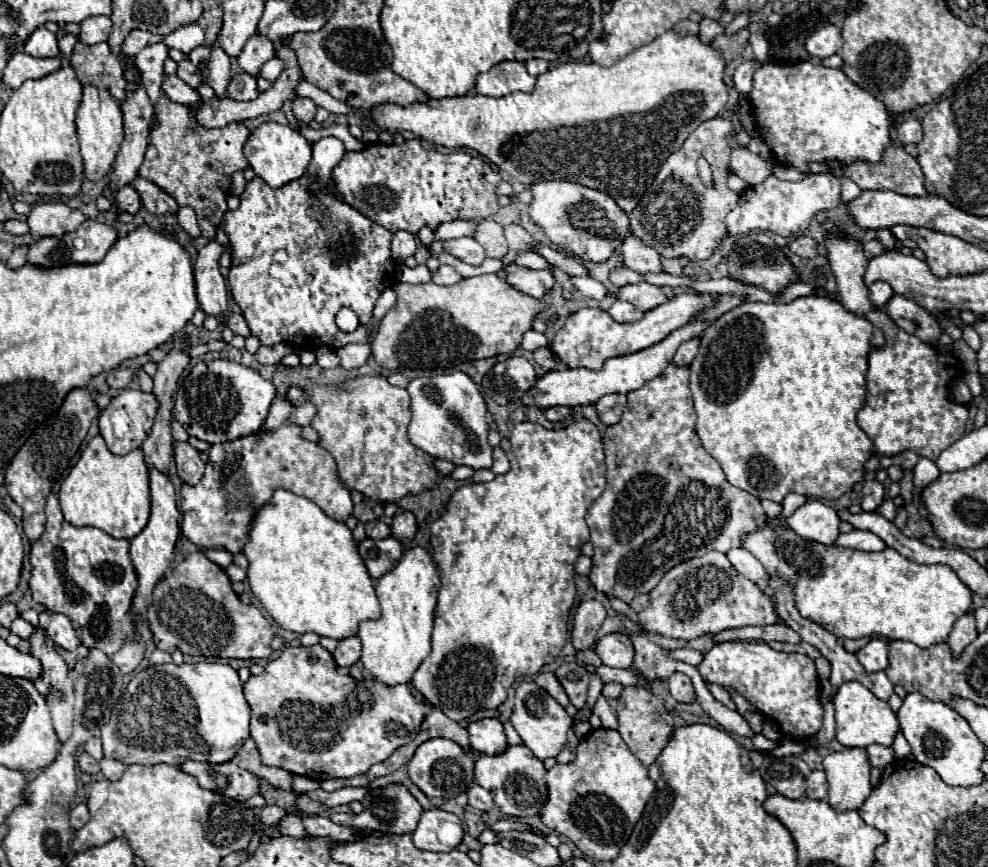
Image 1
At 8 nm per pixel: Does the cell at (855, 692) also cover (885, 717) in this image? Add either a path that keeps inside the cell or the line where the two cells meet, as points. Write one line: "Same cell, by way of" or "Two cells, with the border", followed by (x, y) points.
Same cell, by way of (871, 703)

